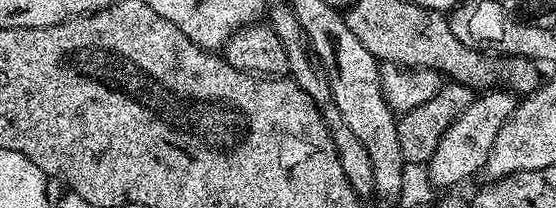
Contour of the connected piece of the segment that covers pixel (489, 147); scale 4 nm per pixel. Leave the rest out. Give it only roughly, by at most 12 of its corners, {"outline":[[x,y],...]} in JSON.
{"outline":[[491,88],[449,124],[425,170],[455,188],[487,165],[516,95]]}

